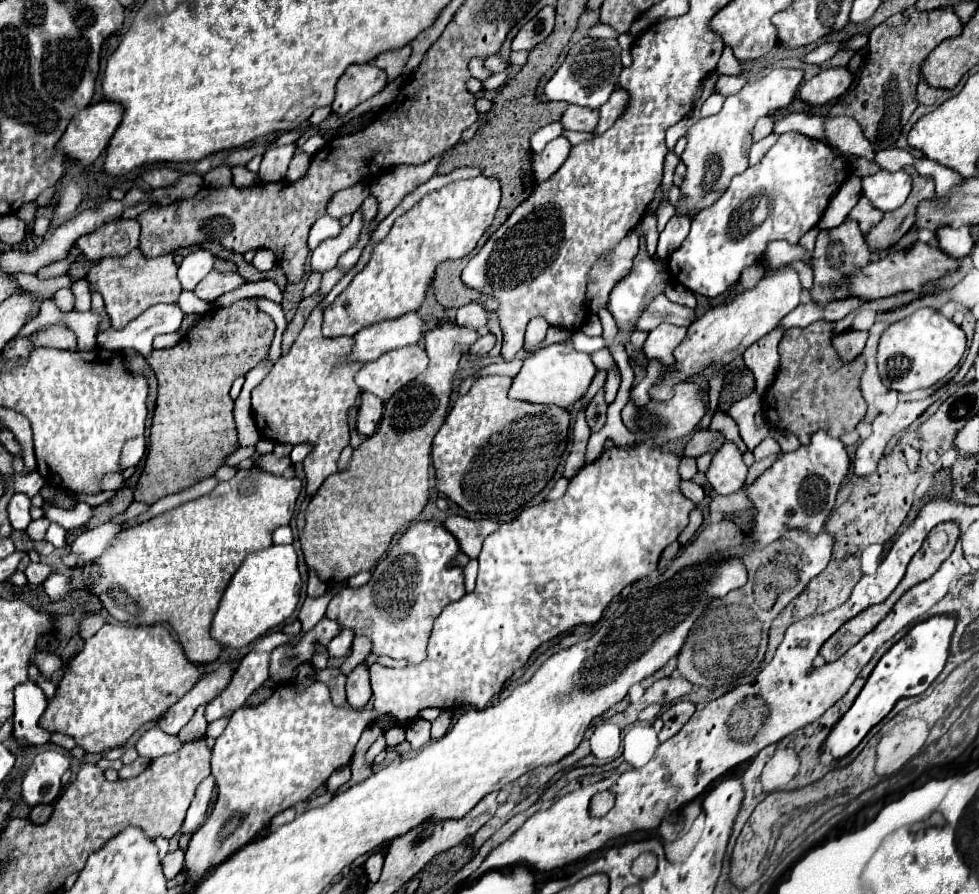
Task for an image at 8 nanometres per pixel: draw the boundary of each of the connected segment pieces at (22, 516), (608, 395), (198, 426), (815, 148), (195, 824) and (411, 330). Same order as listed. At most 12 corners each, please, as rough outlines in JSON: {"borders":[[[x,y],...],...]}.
{"borders":[[[15,493],[9,503],[9,521],[15,531],[31,523],[31,499]],[[615,371],[607,373],[605,399],[609,405],[617,395],[619,381]],[[251,299],[147,363],[159,381],[135,501],[211,477],[239,449],[233,377],[267,357]],[[783,133],[691,221],[671,279],[723,295],[771,241],[797,243],[849,177]],[[213,775],[201,781],[183,833],[195,833],[207,815]],[[417,313],[375,323],[353,339],[343,363],[375,361],[413,345],[425,325]]]}

